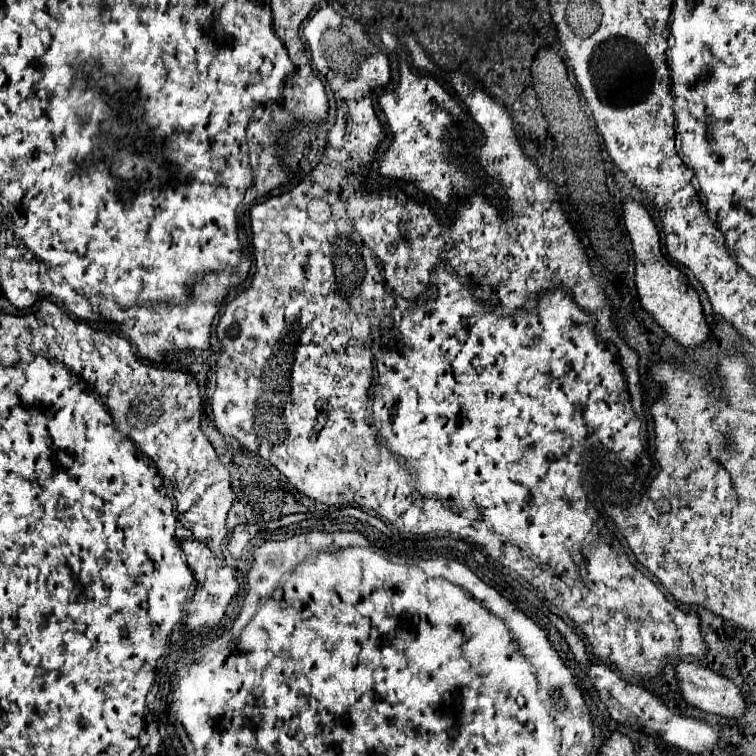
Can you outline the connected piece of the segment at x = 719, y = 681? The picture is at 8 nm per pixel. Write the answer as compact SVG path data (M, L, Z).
M678 662L674 670L686 704L728 718L740 718L744 714L744 698L728 678L692 662Z

